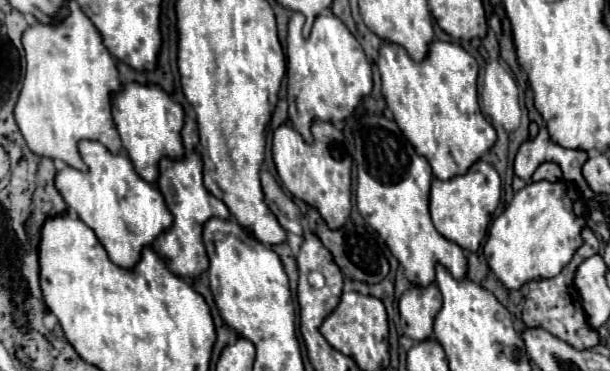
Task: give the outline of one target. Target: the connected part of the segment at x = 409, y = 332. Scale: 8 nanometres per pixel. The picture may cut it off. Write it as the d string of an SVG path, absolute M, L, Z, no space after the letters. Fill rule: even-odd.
M435 283L429 287L413 287L399 299L399 315L403 331L413 341L425 341L433 333L433 319L441 309L441 291Z

